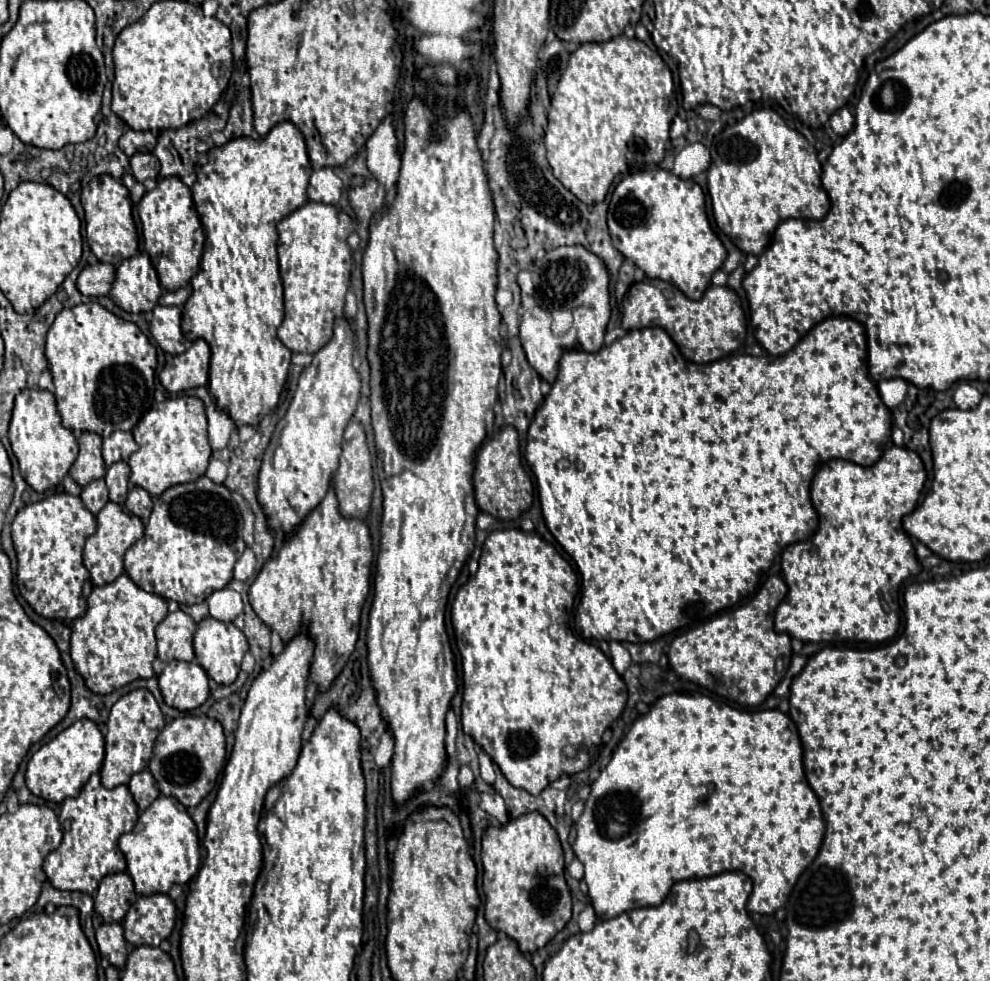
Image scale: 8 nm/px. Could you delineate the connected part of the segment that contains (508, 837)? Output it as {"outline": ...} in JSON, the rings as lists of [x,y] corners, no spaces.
{"outline":[[[526,813],[504,827],[488,827],[482,837],[486,921],[516,941],[520,953],[542,949],[572,917],[570,889],[564,879],[564,853],[552,825],[538,813]]]}

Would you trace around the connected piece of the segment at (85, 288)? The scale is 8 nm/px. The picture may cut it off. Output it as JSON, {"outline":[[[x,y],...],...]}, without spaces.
{"outline":[[[96,263],[82,269],[76,287],[86,297],[102,297],[108,295],[114,283],[116,267],[110,263]]]}

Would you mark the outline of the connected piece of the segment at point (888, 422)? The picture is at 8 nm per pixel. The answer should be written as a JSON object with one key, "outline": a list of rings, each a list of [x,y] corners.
{"outline":[[[830,317],[830,319],[824,319],[822,323],[818,323],[816,327],[810,329],[810,333],[800,339],[794,349],[790,349],[786,355],[780,355],[780,357],[774,357],[774,355],[762,355],[762,357],[752,357],[752,355],[726,355],[724,359],[718,359],[714,363],[708,363],[708,365],[698,365],[698,363],[692,363],[688,359],[684,359],[676,347],[676,343],[670,339],[670,335],[662,329],[662,327],[648,327],[648,329],[632,329],[628,331],[624,337],[616,339],[612,345],[608,347],[602,347],[600,351],[596,353],[588,353],[588,351],[578,351],[578,349],[570,349],[562,355],[560,359],[560,371],[558,371],[558,377],[556,381],[552,383],[552,389],[550,393],[546,395],[544,403],[538,407],[536,411],[536,417],[534,421],[530,423],[530,433],[528,433],[528,445],[526,445],[526,461],[528,465],[532,467],[534,475],[536,475],[536,483],[538,483],[538,495],[540,495],[540,503],[542,503],[542,513],[544,513],[544,521],[550,529],[550,533],[554,535],[554,539],[564,547],[564,551],[576,561],[578,565],[578,571],[582,575],[582,599],[576,614],[574,615],[574,621],[576,625],[582,629],[582,637],[584,639],[594,639],[594,641],[628,641],[628,643],[634,643],[636,641],[644,641],[644,643],[652,643],[656,641],[658,637],[662,635],[668,635],[672,631],[678,631],[678,629],[694,629],[698,623],[706,623],[706,619],[712,619],[714,615],[718,615],[720,611],[724,609],[732,609],[736,607],[738,603],[750,599],[754,593],[756,593],[756,587],[758,587],[758,581],[760,581],[760,575],[772,565],[774,557],[788,545],[792,543],[798,543],[798,541],[804,541],[808,539],[816,529],[818,529],[818,513],[816,509],[812,507],[812,501],[810,501],[810,481],[812,481],[812,475],[818,471],[818,465],[824,465],[826,461],[838,457],[838,459],[846,459],[846,461],[854,461],[858,465],[874,465],[882,451],[888,447],[890,443],[890,427],[892,427],[892,417],[890,417],[890,409],[882,403],[882,399],[878,399],[878,389],[876,385],[868,379],[868,371],[866,371],[866,331],[864,327],[850,319],[850,317]]]}

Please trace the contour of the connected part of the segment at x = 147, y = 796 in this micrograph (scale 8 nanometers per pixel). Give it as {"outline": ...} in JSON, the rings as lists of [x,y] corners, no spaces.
{"outline":[[[142,771],[142,773],[134,775],[132,781],[128,783],[128,789],[130,789],[130,793],[132,793],[132,797],[134,797],[140,813],[146,811],[150,807],[150,803],[160,795],[160,791],[158,791],[158,787],[156,787],[154,777],[150,775],[150,771]]]}

